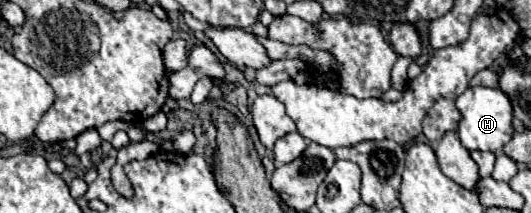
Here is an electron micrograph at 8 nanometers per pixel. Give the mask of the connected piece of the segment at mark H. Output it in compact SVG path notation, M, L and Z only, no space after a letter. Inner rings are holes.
M468 87L458 99L456 99L456 107L462 115L460 123L458 123L458 137L460 143L468 149L480 149L480 151L500 151L510 139L512 139L512 105L510 99L506 97L506 93L502 93L500 89L490 89L490 87Z

